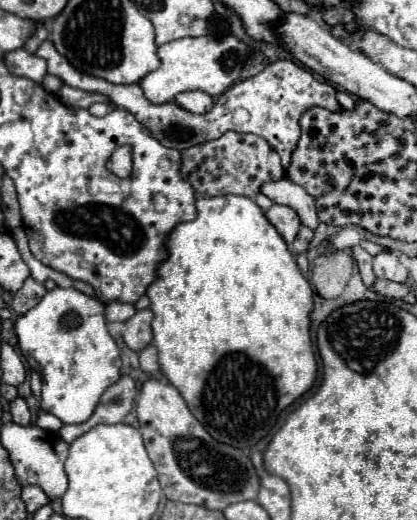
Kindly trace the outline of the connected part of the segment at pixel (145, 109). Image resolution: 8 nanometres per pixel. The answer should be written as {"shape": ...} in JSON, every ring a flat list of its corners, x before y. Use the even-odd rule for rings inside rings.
{"shape":[[45,40,37,54,41,58,47,60,49,66,49,74,59,76,65,84,73,86,73,88,81,88,87,92,101,92,105,96,111,98,111,102,117,108,125,108,129,110,145,128,149,128,149,132,167,148,177,148,177,150,185,150,187,146,195,146,195,144,203,144,205,140,213,140,219,138,223,132,233,130,233,132,253,132,263,136,269,146,273,150,277,150,277,154,281,156,283,168,289,168,291,164,291,154,299,142,299,118,305,110,313,108,313,106,321,106,325,110,331,112,339,112,343,110,343,106,337,102,335,98,335,88,327,82,317,82,313,78,311,72,303,70,301,66,297,66,291,60,279,60,269,64,261,74,251,76,247,80,235,82,233,86,229,86,219,100,215,102,215,106,207,112,207,114,191,114,183,108,179,108,175,102,165,102,165,104,151,104,145,96,143,90,139,88,139,84,111,84,103,78,93,78,87,76,79,70,75,70,67,58,63,58,55,46,51,46,51,40]]}

